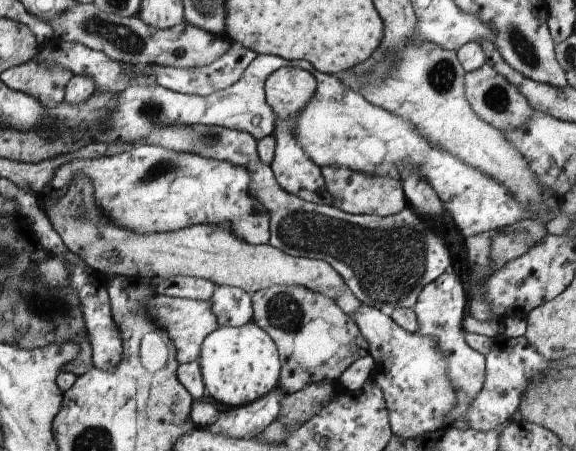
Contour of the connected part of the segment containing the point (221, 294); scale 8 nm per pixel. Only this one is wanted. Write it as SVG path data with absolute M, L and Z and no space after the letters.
M216 285L209 301L221 326L242 326L252 321L252 294L235 286Z

